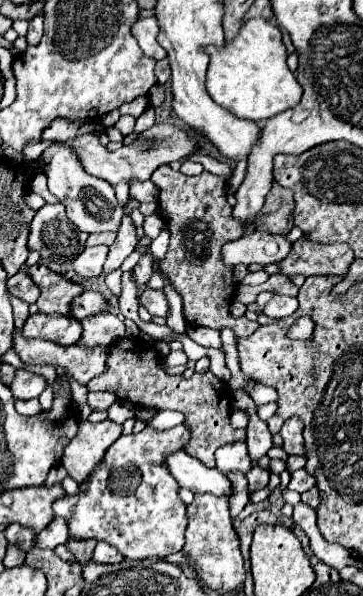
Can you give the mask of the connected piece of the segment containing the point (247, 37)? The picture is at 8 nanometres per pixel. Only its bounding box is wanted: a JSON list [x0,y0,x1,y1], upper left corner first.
[206,19,302,121]

